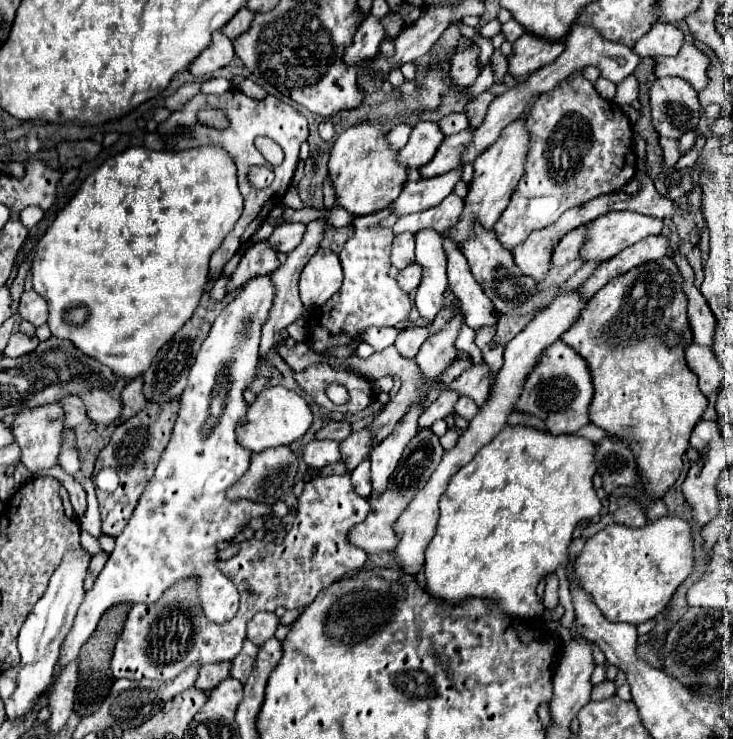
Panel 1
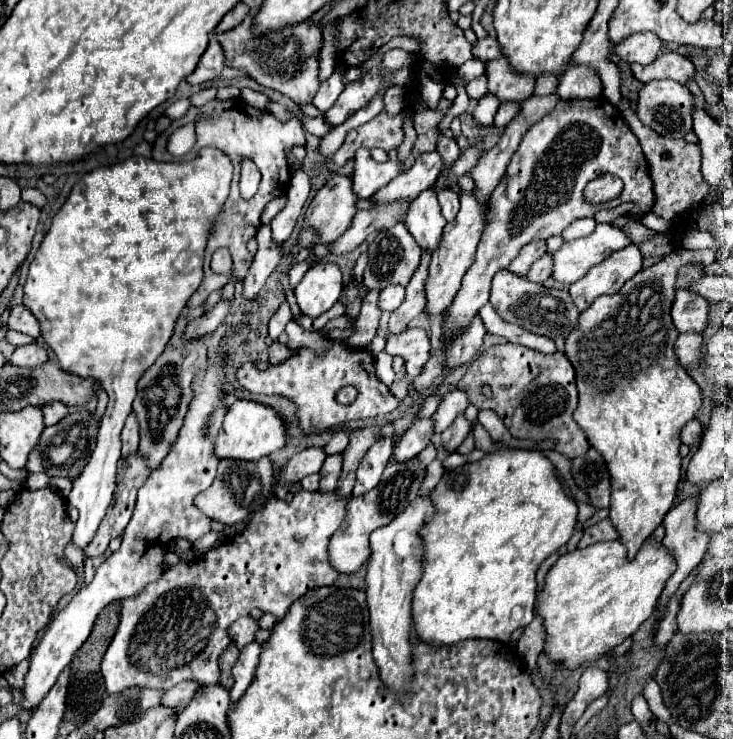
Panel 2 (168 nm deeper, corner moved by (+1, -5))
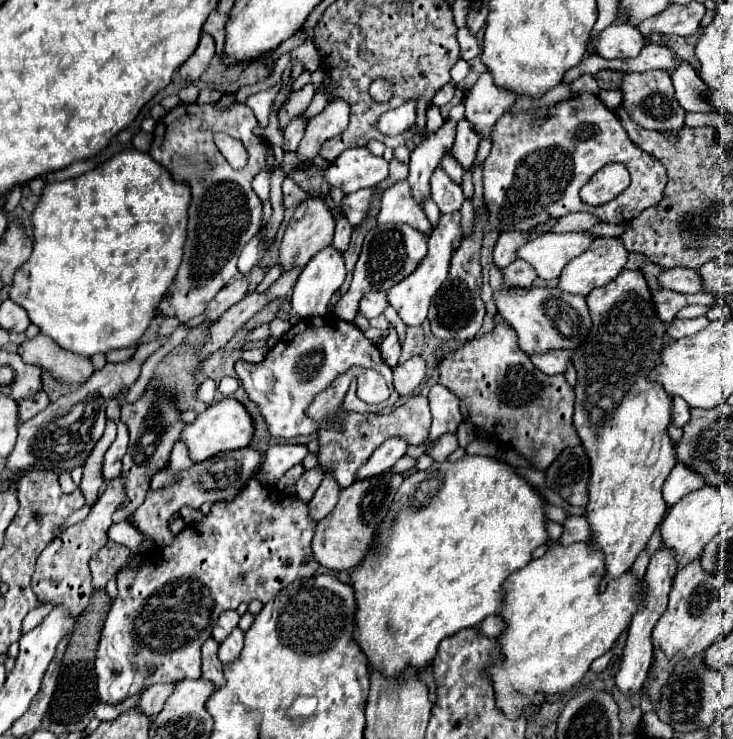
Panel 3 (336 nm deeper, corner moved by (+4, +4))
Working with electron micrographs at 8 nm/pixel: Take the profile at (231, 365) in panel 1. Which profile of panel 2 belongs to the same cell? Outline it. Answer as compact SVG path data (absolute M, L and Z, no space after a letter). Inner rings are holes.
M207 362L207 370L205 374L199 370L195 374L195 380L193 380L193 392L195 392L195 398L189 406L189 412L185 416L185 424L177 436L177 442L173 444L171 452L167 454L167 458L163 460L163 464L151 472L151 476L145 480L145 484L139 488L139 494L137 494L137 506L135 506L135 512L133 512L133 518L129 522L129 526L125 528L125 536L123 536L123 542L121 542L121 548L117 552L113 552L99 568L97 568L97 574L93 578L93 582L89 586L83 586L75 598L57 612L57 616L53 618L53 622L49 624L47 632L43 634L43 638L39 640L37 648L33 650L31 654L31 664L29 664L29 670L25 674L25 684L21 688L23 692L23 700L21 700L21 708L25 712L33 712L41 700L49 694L49 690L53 688L57 676L61 674L61 670L73 660L75 652L81 648L81 644L87 640L87 636L91 634L91 628L95 624L95 618L97 614L113 600L121 600L121 598L127 598L127 596L133 596L137 594L145 584L153 582L159 578L159 574L163 574L163 554L165 554L165 546L169 540L175 540L175 538L185 538L189 542L195 542L199 540L205 532L211 530L211 518L205 518L205 514L201 514L201 510L197 510L197 506L193 506L193 498L201 492L201 490L207 490L207 486L213 484L213 474L215 474L215 468L217 468L217 462L219 460L213 460L213 442L217 438L217 430L221 428L221 418L225 416L225 408L221 404L221 400L225 398L223 390L221 390L221 384L225 380L225 372L223 368L217 364L217 362Z

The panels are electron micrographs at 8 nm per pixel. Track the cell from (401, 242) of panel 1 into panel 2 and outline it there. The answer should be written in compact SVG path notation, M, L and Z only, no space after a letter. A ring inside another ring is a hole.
M395 224L389 230L381 230L375 234L369 244L369 262L365 266L365 286L369 290L381 290L385 284L401 284L407 286L413 272L417 270L421 260L421 246L417 246L415 238L405 230L405 224Z

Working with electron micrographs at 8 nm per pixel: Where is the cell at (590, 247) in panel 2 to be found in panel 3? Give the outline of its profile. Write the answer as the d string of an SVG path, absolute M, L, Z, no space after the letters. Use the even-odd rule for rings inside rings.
M568 231L568 233L544 233L522 245L518 257L526 259L542 279L558 279L570 259L578 257L596 237L590 231Z

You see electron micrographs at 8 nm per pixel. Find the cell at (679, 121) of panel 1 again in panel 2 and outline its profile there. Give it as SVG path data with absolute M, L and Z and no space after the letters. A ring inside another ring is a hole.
M651 80L647 84L643 84L643 88L639 90L639 102L637 102L637 116L639 120L649 126L651 130L655 130L661 136L667 138L683 138L687 132L693 130L693 118L689 114L691 106L693 106L693 96L691 92L673 80Z

